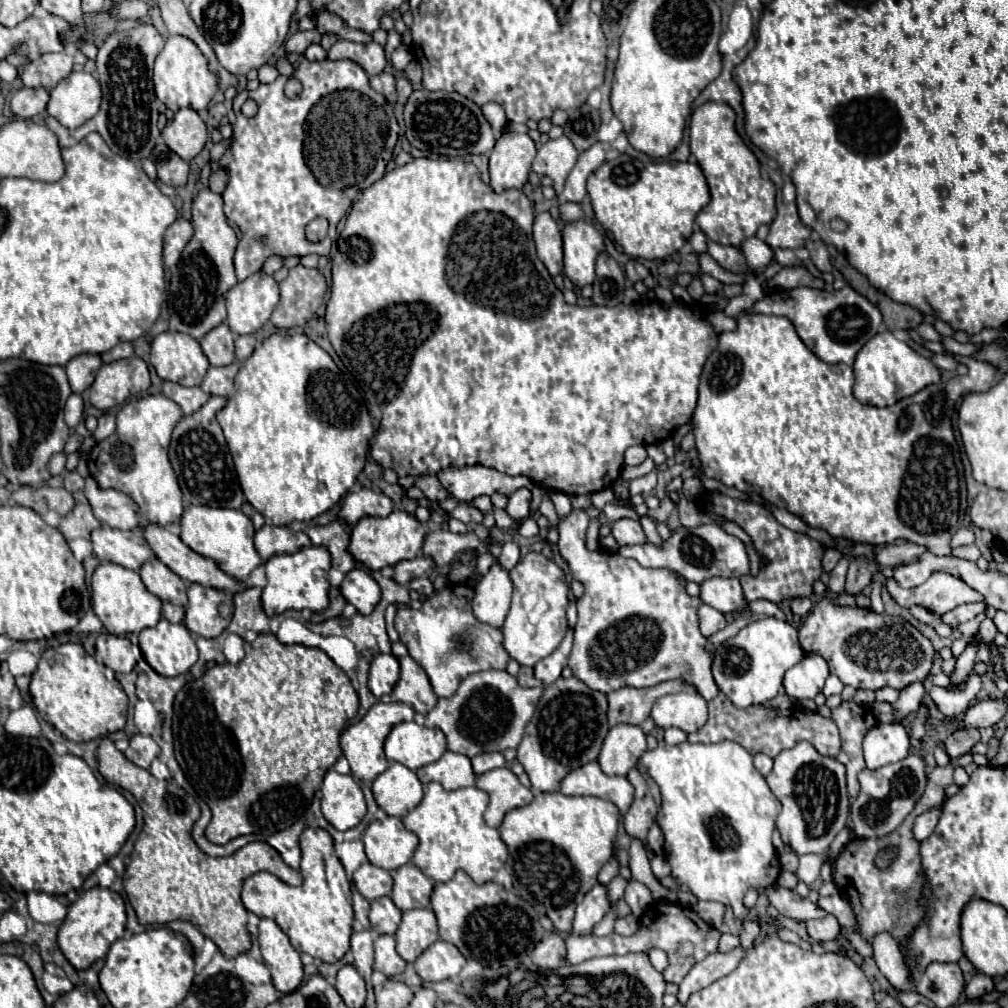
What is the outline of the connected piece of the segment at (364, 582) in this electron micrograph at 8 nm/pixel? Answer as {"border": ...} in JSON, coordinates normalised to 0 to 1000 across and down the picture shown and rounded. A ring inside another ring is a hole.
{"border":[[[355,563],[341,572],[337,586],[343,592],[343,596],[349,598],[359,610],[367,610],[377,596],[377,582],[373,574],[365,566]]]}

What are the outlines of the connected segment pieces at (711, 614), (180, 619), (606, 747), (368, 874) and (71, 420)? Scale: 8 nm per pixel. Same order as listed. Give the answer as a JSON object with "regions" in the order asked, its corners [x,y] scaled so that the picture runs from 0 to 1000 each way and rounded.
{"regions":[[[[700,600],[694,602],[694,626],[698,632],[704,632],[706,628],[710,628],[718,622],[720,622],[720,616],[718,616],[716,608],[712,608],[710,604],[700,602]]],[[[163,598],[163,612],[169,616],[169,618],[183,618],[183,602],[177,602],[177,600],[171,600],[171,598]]],[[[611,719],[603,725],[593,757],[601,769],[621,771],[641,745],[641,729],[631,719]]],[[[361,856],[357,858],[357,862],[351,866],[351,878],[353,882],[365,892],[377,892],[381,888],[389,886],[389,868],[383,862],[377,862],[369,856]]],[[[71,390],[65,398],[65,406],[63,406],[63,418],[67,424],[75,424],[81,416],[81,394]]]]}

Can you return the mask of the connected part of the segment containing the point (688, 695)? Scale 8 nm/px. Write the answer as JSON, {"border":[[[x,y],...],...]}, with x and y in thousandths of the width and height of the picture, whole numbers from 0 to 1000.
{"border":[[[690,686],[659,689],[649,697],[647,713],[657,723],[673,721],[679,727],[688,727],[702,713],[700,693]]]}

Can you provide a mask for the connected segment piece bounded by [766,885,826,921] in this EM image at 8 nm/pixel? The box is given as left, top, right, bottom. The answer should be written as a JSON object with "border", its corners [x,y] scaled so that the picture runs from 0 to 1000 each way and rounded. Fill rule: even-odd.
{"border":[[[766,878],[760,884],[764,896],[774,904],[774,908],[784,910],[784,912],[792,912],[792,914],[802,914],[802,912],[813,912],[819,908],[819,904],[813,904],[806,894],[796,892],[792,886],[780,882],[780,880],[772,880]]]}

